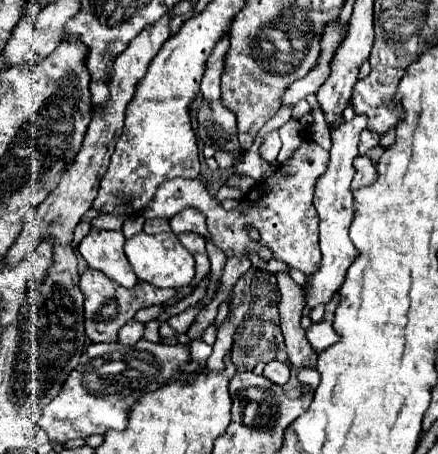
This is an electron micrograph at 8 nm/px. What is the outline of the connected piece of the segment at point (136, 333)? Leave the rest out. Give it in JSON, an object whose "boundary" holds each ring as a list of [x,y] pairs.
{"boundary":[[[131,320],[127,322],[127,326],[123,326],[123,330],[119,330],[119,340],[121,344],[135,344],[137,340],[141,340],[145,334],[145,324],[139,320]]]}

